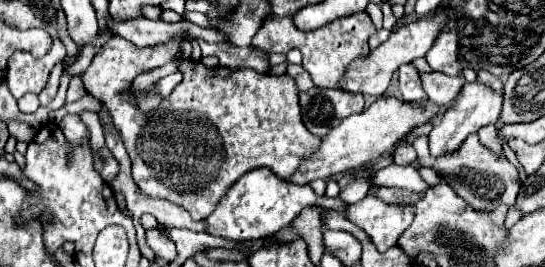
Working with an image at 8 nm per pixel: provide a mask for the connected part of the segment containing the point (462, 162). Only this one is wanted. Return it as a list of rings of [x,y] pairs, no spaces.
[[[471,134],[461,148],[449,154],[433,156],[429,152],[429,138],[421,136],[415,140],[415,152],[417,152],[417,162],[423,164],[425,168],[433,168],[441,174],[441,178],[475,210],[475,212],[489,212],[499,204],[513,206],[513,198],[519,194],[519,172],[517,168],[507,160],[499,158],[487,148],[479,144],[477,134]]]

